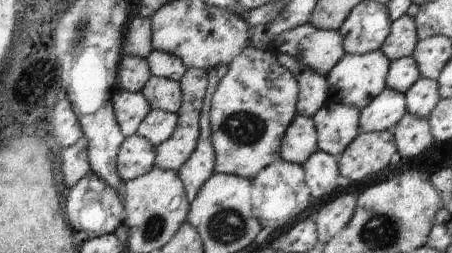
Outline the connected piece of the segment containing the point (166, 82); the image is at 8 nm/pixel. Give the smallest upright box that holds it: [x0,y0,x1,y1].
[141,77,181,113]

